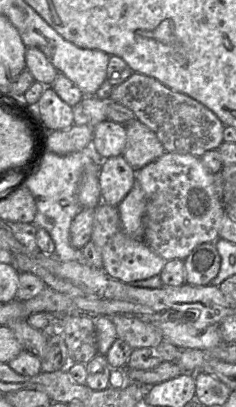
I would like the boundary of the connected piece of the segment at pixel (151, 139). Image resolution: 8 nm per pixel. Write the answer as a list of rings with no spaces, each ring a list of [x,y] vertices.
[[[137,118],[128,121],[124,126],[127,139],[122,155],[135,171],[166,152],[156,134]]]

